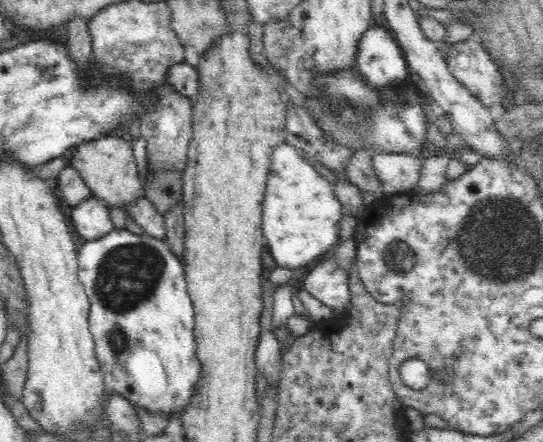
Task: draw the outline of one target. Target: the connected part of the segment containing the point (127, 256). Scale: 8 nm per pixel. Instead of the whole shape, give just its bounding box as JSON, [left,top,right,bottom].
[77,228,201,417]

